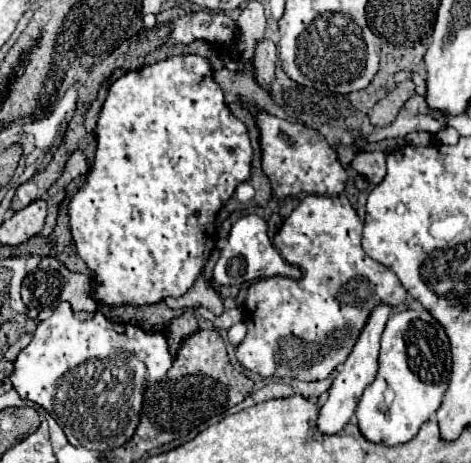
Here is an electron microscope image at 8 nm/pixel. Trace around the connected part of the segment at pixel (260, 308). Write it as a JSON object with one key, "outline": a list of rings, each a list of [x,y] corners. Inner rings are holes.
{"outline":[[[309,194],[291,212],[291,216],[283,220],[283,226],[273,236],[273,244],[287,264],[299,268],[299,276],[271,276],[261,278],[249,286],[249,296],[245,304],[245,320],[249,326],[245,340],[237,346],[237,360],[247,370],[261,376],[297,378],[305,382],[325,380],[351,354],[363,326],[367,324],[367,316],[371,316],[371,308],[375,308],[375,304],[387,304],[391,308],[407,304],[407,290],[401,286],[397,276],[363,252],[361,232],[363,222],[345,194],[333,198]],[[333,330],[345,330],[337,332],[337,346],[329,346],[325,342],[329,336],[335,334]]]}

